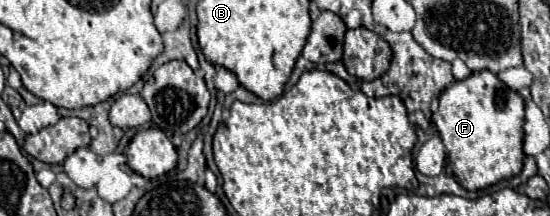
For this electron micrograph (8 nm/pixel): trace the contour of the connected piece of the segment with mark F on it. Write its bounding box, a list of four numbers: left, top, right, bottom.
[431,72,525,190]

